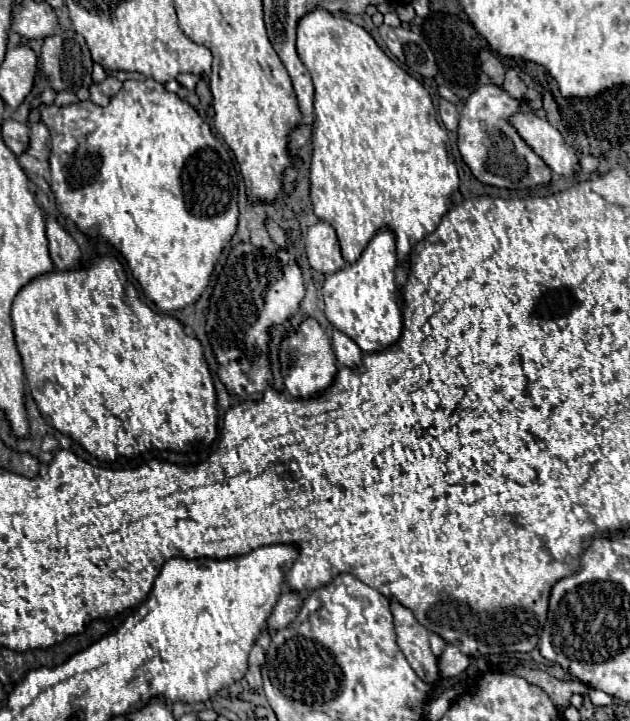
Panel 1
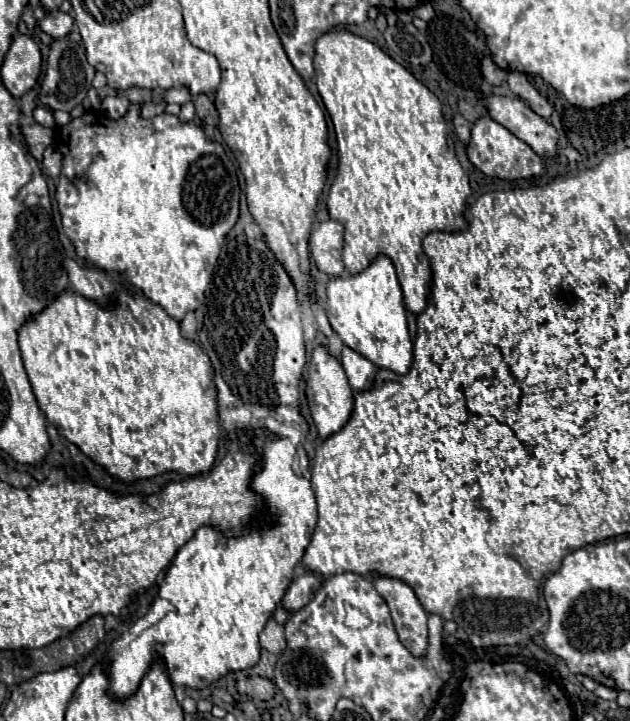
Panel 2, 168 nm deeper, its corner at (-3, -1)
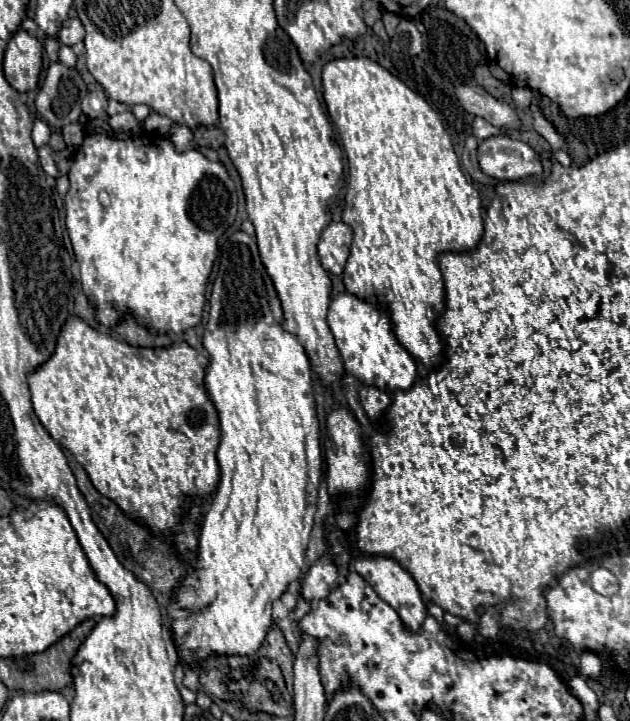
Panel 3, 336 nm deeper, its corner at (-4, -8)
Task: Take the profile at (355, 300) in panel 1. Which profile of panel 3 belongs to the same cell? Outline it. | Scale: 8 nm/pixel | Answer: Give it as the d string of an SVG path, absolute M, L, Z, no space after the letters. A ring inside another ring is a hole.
M339 294L329 304L327 324L335 336L335 344L345 364L345 372L355 376L361 384L383 388L387 394L397 390L409 390L417 376L415 358L397 342L387 312L381 312L375 304L363 302L353 294Z

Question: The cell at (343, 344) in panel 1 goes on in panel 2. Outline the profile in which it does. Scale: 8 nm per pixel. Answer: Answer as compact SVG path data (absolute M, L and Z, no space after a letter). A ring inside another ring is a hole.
M344 345L340 363L342 363L354 391L364 391L372 385L374 375L376 375L376 367L366 357L362 357L358 351Z

